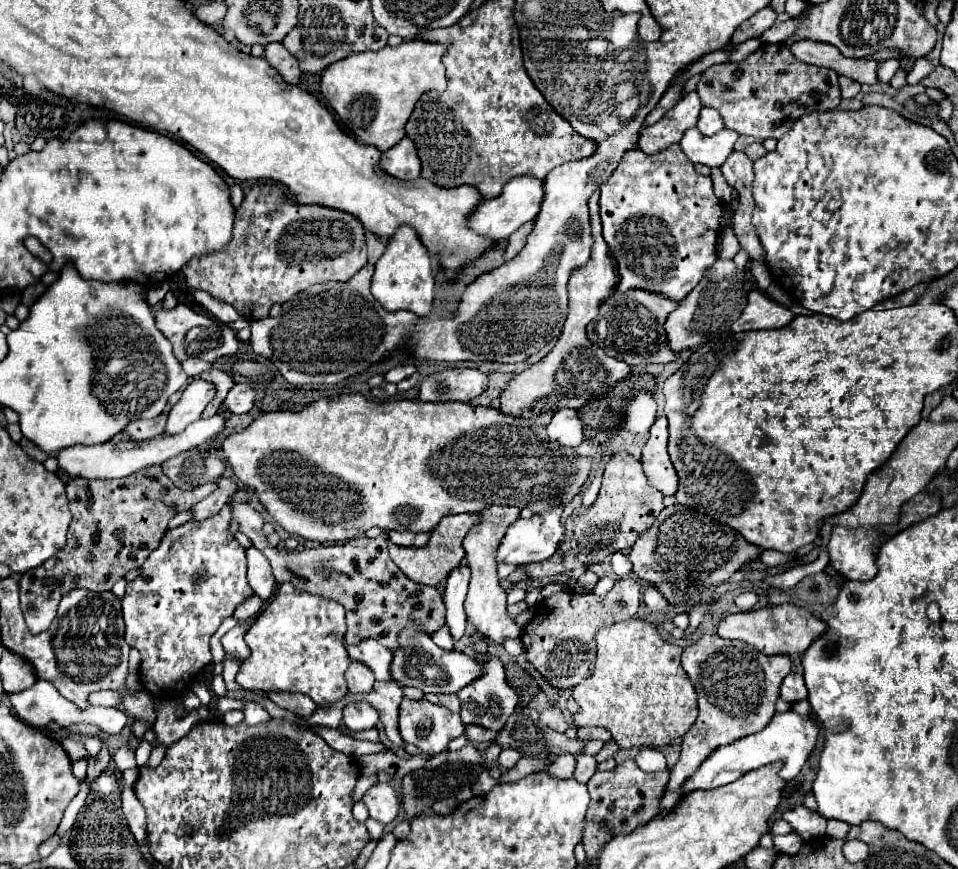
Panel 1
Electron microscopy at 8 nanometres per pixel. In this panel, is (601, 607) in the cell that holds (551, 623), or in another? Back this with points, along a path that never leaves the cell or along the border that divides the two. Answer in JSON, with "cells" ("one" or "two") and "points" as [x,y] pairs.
{"cells":"one","points":[[579,619]]}

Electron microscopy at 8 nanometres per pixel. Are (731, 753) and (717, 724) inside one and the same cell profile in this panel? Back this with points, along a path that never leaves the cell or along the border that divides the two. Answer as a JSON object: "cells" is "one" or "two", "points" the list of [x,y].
{"cells":"two","points":[[682,796],[680,792],[681,785],[692,774],[696,773],[700,764],[716,748],[731,744],[744,736],[761,732],[770,723],[775,714]]}

